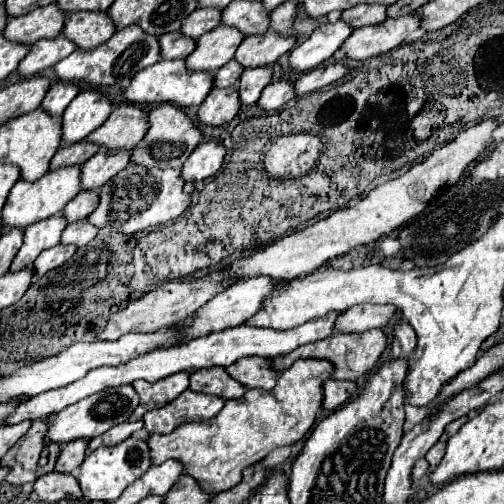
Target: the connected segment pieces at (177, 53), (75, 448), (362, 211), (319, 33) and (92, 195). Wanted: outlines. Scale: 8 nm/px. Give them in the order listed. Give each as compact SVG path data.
M174 32L174 34L160 36L158 44L160 44L160 58L162 60L178 60L178 58L188 56L188 52L192 52L194 40L188 40L186 36L180 36L178 32Z
M88 440L68 442L60 452L60 458L56 462L56 472L74 474L80 468L80 464L84 462L86 454L88 454Z
M488 118L478 122L476 126L460 132L452 142L448 142L442 148L436 148L424 162L412 166L404 176L396 180L388 180L376 188L372 188L364 198L352 202L350 206L334 212L326 220L320 220L314 226L308 226L300 232L294 232L290 236L284 236L258 252L252 258L240 258L230 264L230 274L236 278L252 278L258 274L272 276L276 280L294 280L298 276L306 276L314 272L318 266L322 266L326 260L340 256L354 246L370 244L382 236L388 236L390 232L402 228L406 222L416 218L446 186L454 186L462 180L466 168L484 156L484 152L496 144L492 132L502 122L498 118Z
M328 22L312 32L308 40L292 48L288 56L288 66L292 72L308 72L320 64L324 64L332 54L340 48L340 44L352 34L352 28L338 22Z
M80 192L64 206L64 218L68 224L84 220L88 214L96 210L96 192Z

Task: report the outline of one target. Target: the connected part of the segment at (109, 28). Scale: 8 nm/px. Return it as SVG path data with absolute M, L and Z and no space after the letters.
M76 12L66 18L62 34L80 50L92 50L114 34L114 24L104 12Z

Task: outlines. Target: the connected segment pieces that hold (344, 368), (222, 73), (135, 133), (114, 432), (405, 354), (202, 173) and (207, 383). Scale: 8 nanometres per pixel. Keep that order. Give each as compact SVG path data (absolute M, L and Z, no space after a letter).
M368 330L364 334L340 334L338 332L324 340L318 340L316 344L306 344L302 348L296 348L290 354L278 356L272 360L272 364L276 370L282 370L282 368L288 368L298 358L326 358L334 362L336 366L336 372L334 372L336 380L358 380L378 364L384 350L386 350L386 334L382 330Z
M230 60L228 64L224 64L216 74L214 74L214 88L228 88L234 86L236 80L240 78L240 72L244 68L240 68L240 64L236 64L236 60Z
M120 104L118 108L112 110L108 120L100 128L96 128L86 140L92 144L98 144L102 150L126 150L126 148L132 150L138 144L138 140L144 136L144 128L148 128L146 112L134 104Z
M130 420L130 422L116 424L116 426L112 426L108 432L92 438L92 440L90 440L90 450L96 450L98 446L114 446L114 444L120 444L120 442L124 442L126 438L130 438L134 432L138 432L140 428L144 428L142 420Z
M408 322L396 326L394 330L394 340L392 340L392 356L394 358L410 358L416 350L416 332L412 330L412 326Z
M200 142L198 148L188 156L188 160L182 166L182 178L186 182L202 182L206 178L212 178L224 160L224 146L218 142Z
M212 366L208 370L194 370L190 374L190 390L230 400L230 398L240 398L246 392L246 386L228 376L224 366Z

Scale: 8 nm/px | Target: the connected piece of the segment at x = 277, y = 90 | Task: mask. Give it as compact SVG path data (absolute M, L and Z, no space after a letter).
M274 82L274 84L268 84L262 90L262 96L258 98L256 106L262 112L272 112L272 110L278 110L280 106L284 106L292 98L294 98L292 96L292 84L288 84L288 82Z

